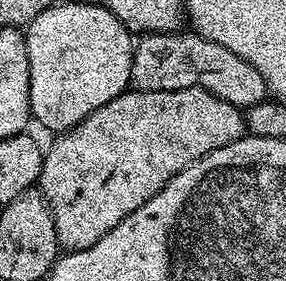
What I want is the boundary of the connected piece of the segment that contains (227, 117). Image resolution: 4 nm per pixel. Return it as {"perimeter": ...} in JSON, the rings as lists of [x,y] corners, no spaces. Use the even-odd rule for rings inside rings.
{"perimeter":[[[201,88],[169,92],[126,90],[118,98],[106,102],[106,106],[98,106],[98,110],[78,126],[59,133],[53,139],[56,141],[47,145],[44,154],[38,187],[54,214],[54,230],[61,249],[77,252],[94,246],[94,242],[110,234],[122,218],[150,202],[170,178],[182,174],[186,166],[198,162],[206,154],[230,146],[230,142],[240,139],[245,132],[244,112]]]}

